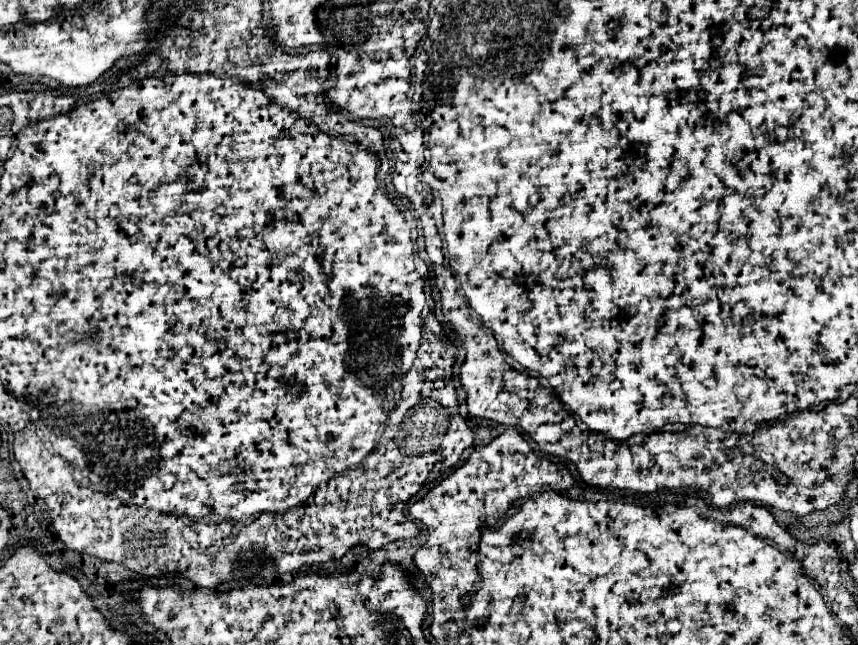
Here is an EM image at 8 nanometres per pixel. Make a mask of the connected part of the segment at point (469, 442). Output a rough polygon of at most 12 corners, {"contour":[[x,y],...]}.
{"contour":[[459,414],[449,428],[439,450],[453,450],[453,466],[465,448],[473,446],[473,430]]}

